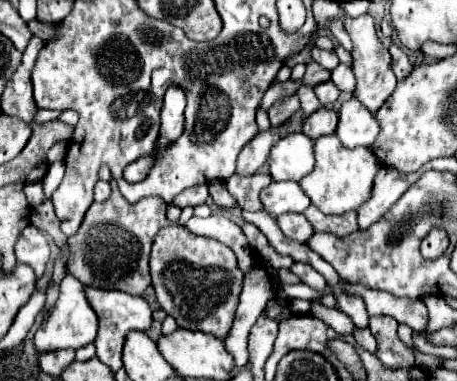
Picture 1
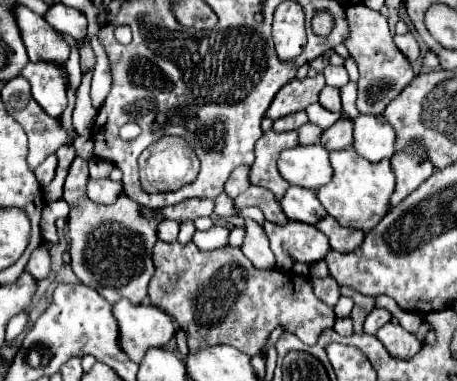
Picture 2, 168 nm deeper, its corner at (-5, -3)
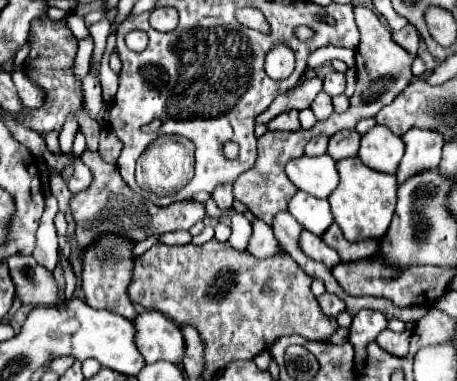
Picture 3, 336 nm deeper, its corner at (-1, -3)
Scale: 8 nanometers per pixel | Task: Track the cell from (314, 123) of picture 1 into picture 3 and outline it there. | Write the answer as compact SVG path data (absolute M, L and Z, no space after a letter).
M357 131L335 133L335 137L329 139L329 155L335 161L347 159L347 157L357 157L357 153L359 153L359 141L361 141L361 135Z

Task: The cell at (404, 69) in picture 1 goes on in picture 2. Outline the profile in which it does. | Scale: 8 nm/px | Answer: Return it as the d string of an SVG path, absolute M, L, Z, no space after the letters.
M411 33L407 35L395 35L395 45L399 47L399 51L409 59L409 61L415 61L419 57L419 45L417 41L413 39Z

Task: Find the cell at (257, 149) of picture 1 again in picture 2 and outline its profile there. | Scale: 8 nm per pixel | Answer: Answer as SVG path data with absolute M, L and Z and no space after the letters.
M241 165L241 167L235 167L233 169L233 173L231 173L231 177L227 179L227 183L225 183L225 193L229 195L229 197L237 197L237 195L241 195L243 191L247 191L249 189L249 171L251 171L251 167L247 167L247 165Z

